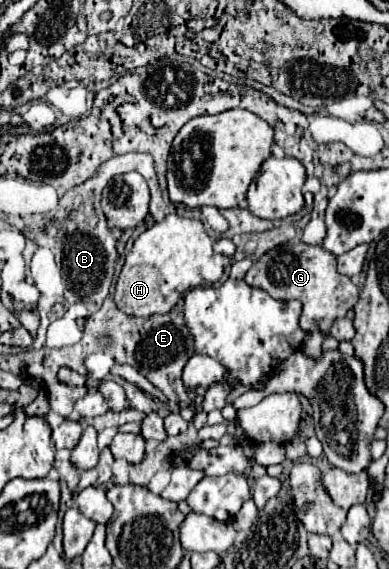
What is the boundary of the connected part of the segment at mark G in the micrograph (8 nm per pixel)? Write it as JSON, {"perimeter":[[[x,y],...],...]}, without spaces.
{"perimeter":[[[298,242],[298,248],[272,248],[268,250],[246,274],[244,282],[252,288],[262,288],[276,300],[300,300],[302,314],[300,326],[306,332],[318,330],[328,334],[334,320],[344,318],[350,308],[358,302],[358,286],[352,284],[348,276],[338,274],[336,270],[336,256],[324,250],[322,246],[310,246]]]}

